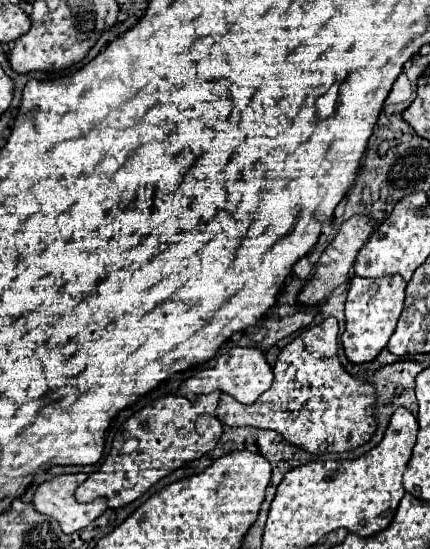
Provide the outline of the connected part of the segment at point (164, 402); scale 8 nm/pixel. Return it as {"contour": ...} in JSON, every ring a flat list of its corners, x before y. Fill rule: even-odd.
{"contour":[[220,392,196,396,196,400,166,394,130,416,114,438,114,446,102,466,76,490,78,502,92,502,98,496,106,496,110,508,126,506,172,470,214,450,222,436,222,424,216,416,218,398],[130,438,138,440,138,448,132,452,122,452,122,444]]}

